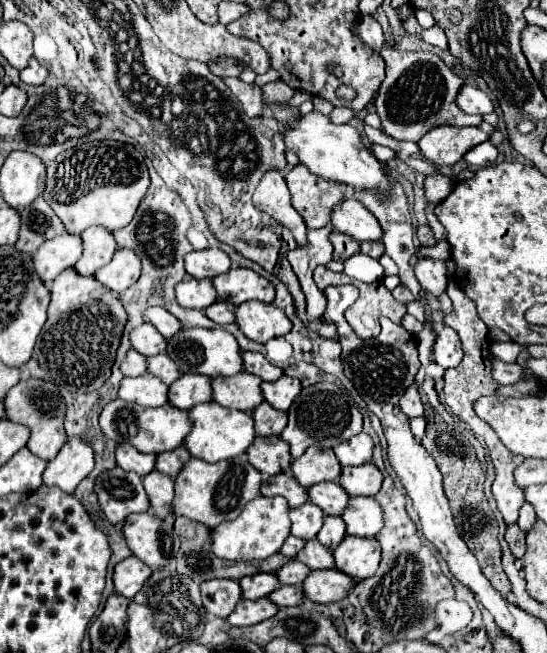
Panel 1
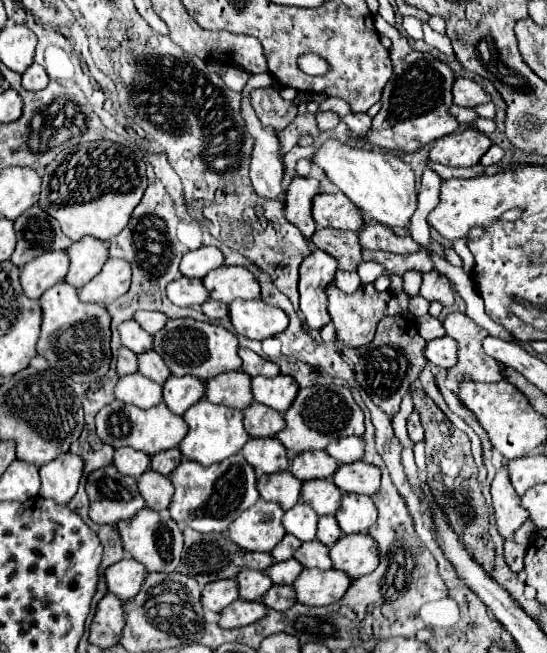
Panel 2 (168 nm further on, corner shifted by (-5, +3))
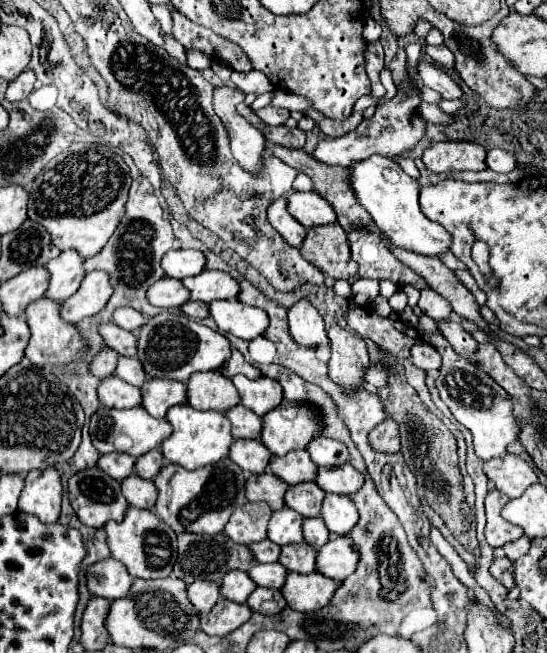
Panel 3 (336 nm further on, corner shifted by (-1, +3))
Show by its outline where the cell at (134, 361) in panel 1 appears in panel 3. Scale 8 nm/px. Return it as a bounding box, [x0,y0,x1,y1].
[90,347,118,379]

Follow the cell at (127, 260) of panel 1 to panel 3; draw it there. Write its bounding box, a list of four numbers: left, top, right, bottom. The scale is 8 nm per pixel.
[60,271,112,325]

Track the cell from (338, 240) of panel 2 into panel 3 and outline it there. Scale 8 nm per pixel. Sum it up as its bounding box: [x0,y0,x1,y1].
[300,223,358,281]

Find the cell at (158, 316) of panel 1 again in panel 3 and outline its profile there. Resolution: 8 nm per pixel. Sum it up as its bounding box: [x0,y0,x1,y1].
[112,307,144,333]

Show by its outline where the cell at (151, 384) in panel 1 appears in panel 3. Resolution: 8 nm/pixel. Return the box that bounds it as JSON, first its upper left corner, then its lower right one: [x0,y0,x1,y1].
[96,375,140,409]

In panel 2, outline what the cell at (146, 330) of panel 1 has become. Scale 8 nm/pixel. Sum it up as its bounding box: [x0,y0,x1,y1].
[120,319,152,353]

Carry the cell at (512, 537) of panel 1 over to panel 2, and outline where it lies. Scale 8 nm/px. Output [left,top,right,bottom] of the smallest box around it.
[504,539,526,573]

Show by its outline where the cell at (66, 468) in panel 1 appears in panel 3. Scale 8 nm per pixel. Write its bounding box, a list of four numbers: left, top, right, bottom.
[18,469,62,523]

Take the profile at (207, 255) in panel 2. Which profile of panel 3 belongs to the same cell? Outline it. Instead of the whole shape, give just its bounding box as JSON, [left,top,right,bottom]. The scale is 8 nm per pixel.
[160,249,204,279]

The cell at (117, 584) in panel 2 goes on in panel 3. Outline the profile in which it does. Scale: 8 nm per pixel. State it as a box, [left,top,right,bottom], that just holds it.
[86,557,132,601]

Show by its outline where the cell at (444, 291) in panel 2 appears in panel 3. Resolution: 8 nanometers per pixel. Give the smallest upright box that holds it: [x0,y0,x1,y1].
[418,289,452,321]

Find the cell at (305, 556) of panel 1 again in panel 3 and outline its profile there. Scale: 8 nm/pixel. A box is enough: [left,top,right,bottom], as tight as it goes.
[278,543,316,573]

